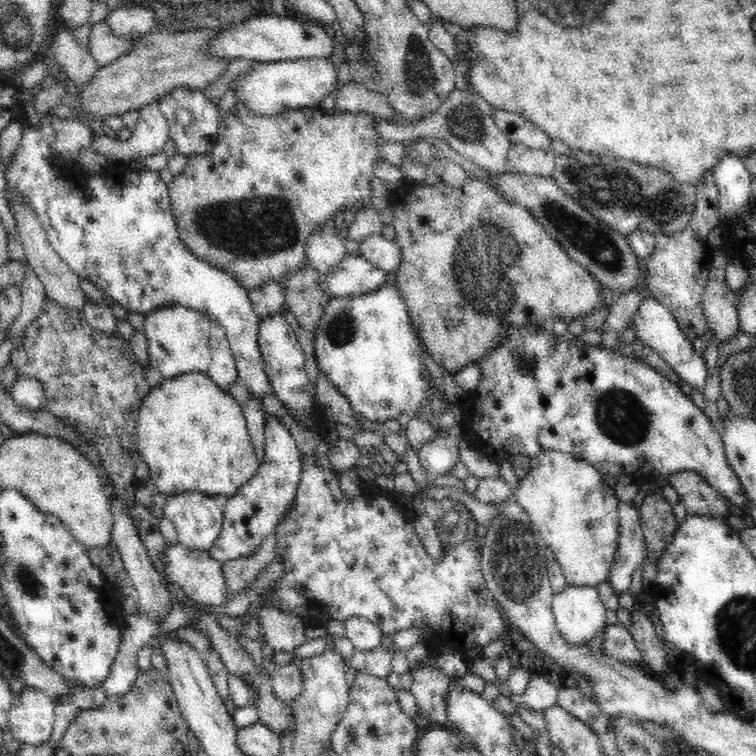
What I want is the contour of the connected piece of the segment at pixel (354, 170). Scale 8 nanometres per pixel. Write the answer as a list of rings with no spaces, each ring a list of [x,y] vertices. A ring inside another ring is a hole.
[[[238,102],[232,107],[228,114],[219,124],[219,133],[216,144],[212,150],[201,155],[190,155],[182,172],[174,175],[173,179],[167,184],[171,198],[172,212],[175,213],[175,221],[180,240],[187,246],[187,249],[200,260],[208,261],[208,264],[216,266],[218,269],[226,270],[244,288],[253,289],[260,287],[264,283],[278,281],[282,282],[288,272],[302,272],[304,269],[312,267],[306,260],[305,244],[308,237],[317,230],[324,222],[334,219],[338,210],[363,209],[370,205],[370,178],[372,178],[372,164],[380,160],[378,150],[376,150],[376,132],[372,130],[372,114],[334,114],[326,116],[322,114],[322,109],[318,106],[304,107],[302,110],[285,110],[284,112],[274,113],[272,116],[264,116],[252,112],[246,104]]]

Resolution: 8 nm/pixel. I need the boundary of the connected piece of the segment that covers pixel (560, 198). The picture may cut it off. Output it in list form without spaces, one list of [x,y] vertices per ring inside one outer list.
[[[506,172],[495,173],[488,178],[489,184],[497,188],[505,200],[522,205],[539,220],[548,234],[562,244],[563,249],[578,265],[587,269],[611,290],[626,293],[626,290],[638,290],[638,280],[642,276],[640,260],[628,246],[626,237],[615,231],[609,224],[592,215],[588,209],[566,194],[553,177],[538,175],[518,175]]]

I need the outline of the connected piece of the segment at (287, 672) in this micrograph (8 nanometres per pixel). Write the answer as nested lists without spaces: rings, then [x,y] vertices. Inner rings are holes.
[[[297,661],[277,664],[269,679],[273,693],[286,703],[293,701],[301,693],[303,676]]]

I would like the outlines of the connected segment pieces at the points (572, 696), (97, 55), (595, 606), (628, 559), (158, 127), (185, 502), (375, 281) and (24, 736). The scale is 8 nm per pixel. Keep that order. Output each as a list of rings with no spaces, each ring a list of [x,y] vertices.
[[[559,688],[557,705],[587,724],[596,734],[606,734],[608,716],[593,699],[585,696],[580,689]]]
[[[102,21],[92,27],[92,32],[88,34],[88,52],[92,55],[94,62],[100,67],[108,66],[119,56],[132,50],[133,44],[140,38],[139,36],[114,36],[111,33],[108,23]]]
[[[568,585],[552,597],[557,634],[576,647],[588,643],[604,628],[607,607],[591,586]]]
[[[620,501],[619,523],[618,552],[616,552],[615,563],[605,580],[617,595],[622,592],[628,593],[630,582],[632,582],[632,572],[646,558],[645,536],[641,529],[639,508],[632,502],[626,504]]]
[[[157,102],[140,107],[137,111],[138,122],[128,140],[120,141],[105,134],[95,134],[92,137],[92,150],[104,155],[108,164],[152,156],[162,151],[170,139],[168,121]]]
[[[186,491],[180,495],[168,496],[163,513],[176,529],[179,544],[190,549],[210,551],[223,526],[224,506],[228,502],[224,495],[205,495],[196,491]]]
[[[349,254],[334,272],[320,280],[320,288],[328,297],[359,296],[384,285],[388,273],[370,264],[363,256]]]
[[[23,688],[13,696],[7,714],[12,736],[29,746],[44,744],[50,738],[54,722],[52,697],[34,688]]]

